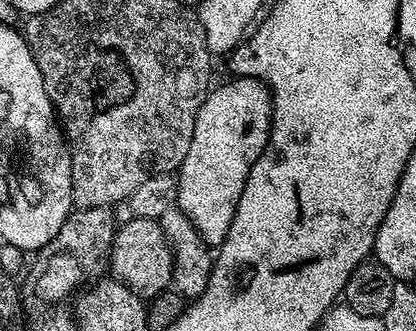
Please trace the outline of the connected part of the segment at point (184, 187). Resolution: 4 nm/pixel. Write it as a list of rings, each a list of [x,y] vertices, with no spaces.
[[[233,76],[230,82],[222,86],[214,85],[205,97],[205,103],[199,108],[195,120],[195,136],[191,140],[191,148],[187,148],[187,156],[181,169],[176,171],[177,209],[185,213],[195,224],[199,236],[211,248],[220,247],[227,232],[231,228],[231,220],[235,220],[235,212],[239,208],[239,196],[243,196],[243,184],[247,184],[247,176],[259,160],[265,147],[269,145],[271,123],[273,121],[273,95],[268,86],[260,78],[252,76]]]

